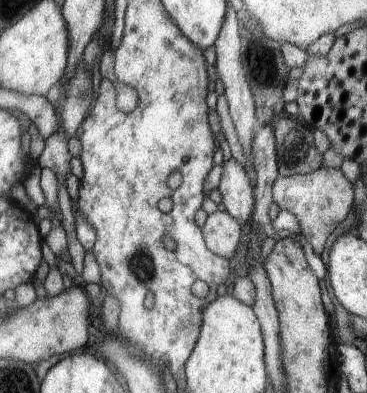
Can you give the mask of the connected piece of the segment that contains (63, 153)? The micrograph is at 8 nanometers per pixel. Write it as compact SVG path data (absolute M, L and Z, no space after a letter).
M59 119L56 130L44 139L44 148L36 159L40 168L56 175L56 181L64 180L65 182L65 175L67 175L67 171L70 171L69 159L71 156L67 152L68 139L69 137L64 134Z

